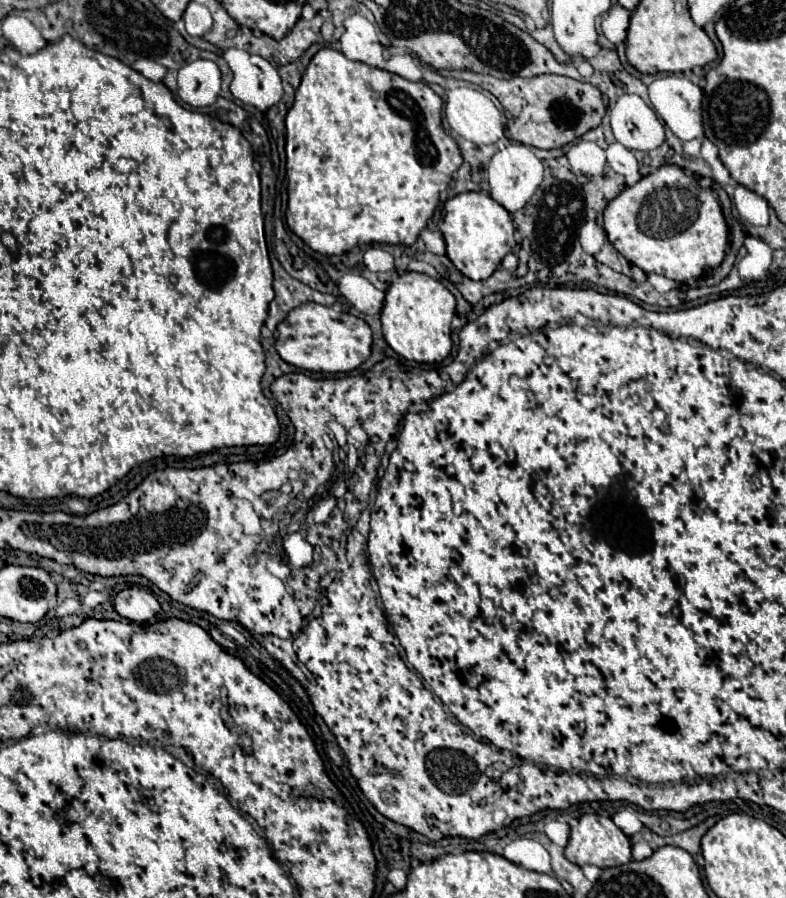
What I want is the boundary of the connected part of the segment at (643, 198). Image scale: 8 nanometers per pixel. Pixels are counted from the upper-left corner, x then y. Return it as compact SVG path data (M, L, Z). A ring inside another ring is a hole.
M666 164L660 166L656 172L644 176L638 184L624 188L614 200L608 202L604 210L604 230L612 246L630 262L640 266L644 272L654 272L666 276L674 282L686 284L690 280L698 280L700 276L708 274L710 270L718 268L724 260L726 246L728 246L728 228L726 220L720 210L720 202L714 192L708 188L704 190L694 176L688 176L686 170Z

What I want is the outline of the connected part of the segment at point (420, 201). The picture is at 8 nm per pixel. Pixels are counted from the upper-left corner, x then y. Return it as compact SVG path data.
M322 48L318 54L310 60L300 88L296 90L296 100L294 106L286 114L286 154L288 154L288 164L286 164L286 174L288 174L288 210L286 210L286 224L288 228L304 240L312 250L320 254L342 254L348 252L350 248L358 246L360 242L364 244L400 244L400 246L412 246L420 234L420 230L426 228L428 220L432 218L440 190L444 184L440 184L440 178L434 168L458 168L462 164L462 156L458 150L458 144L444 132L442 128L442 100L436 96L424 82L410 82L398 74L390 74L380 68L370 68L364 62L354 62L348 60L342 52L332 50L332 48Z

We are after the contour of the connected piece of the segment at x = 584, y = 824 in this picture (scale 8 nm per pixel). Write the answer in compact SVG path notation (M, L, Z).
M584 814L578 818L578 822L570 830L570 838L568 838L564 856L572 864L578 864L578 866L592 864L598 868L612 868L612 866L628 864L630 862L630 850L632 850L632 844L628 840L628 836L624 832L620 832L620 828L616 828L616 824L610 817Z

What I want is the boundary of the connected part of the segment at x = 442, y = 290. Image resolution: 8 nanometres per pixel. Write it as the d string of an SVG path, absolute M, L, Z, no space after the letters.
M404 272L386 291L382 308L382 334L398 356L424 364L440 364L452 348L450 324L454 310L456 300L442 282L430 278L428 274Z

